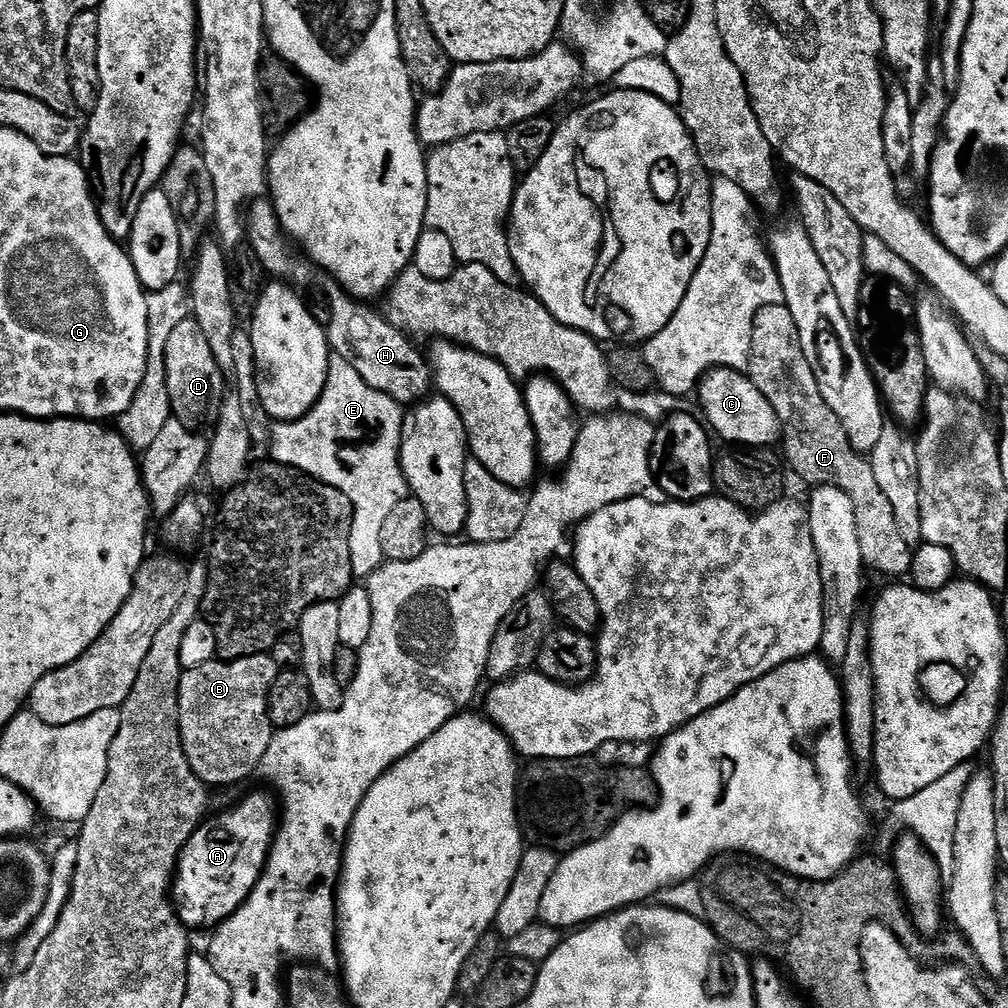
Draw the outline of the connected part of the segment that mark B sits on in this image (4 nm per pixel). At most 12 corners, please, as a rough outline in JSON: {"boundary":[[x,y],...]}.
{"boundary":[[268,654],[181,671],[180,741],[205,786],[259,769]]}

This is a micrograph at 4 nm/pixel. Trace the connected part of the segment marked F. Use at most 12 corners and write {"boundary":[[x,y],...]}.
{"boundary":[[784,303],[758,310],[746,375],[793,470],[853,503],[863,563],[905,575],[913,549],[852,449]]}

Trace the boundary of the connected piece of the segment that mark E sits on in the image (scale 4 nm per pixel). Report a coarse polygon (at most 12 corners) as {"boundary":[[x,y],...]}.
{"boundary":[[328,358],[308,413],[273,423],[271,459],[350,505],[352,575],[385,563],[409,499],[405,409]]}

